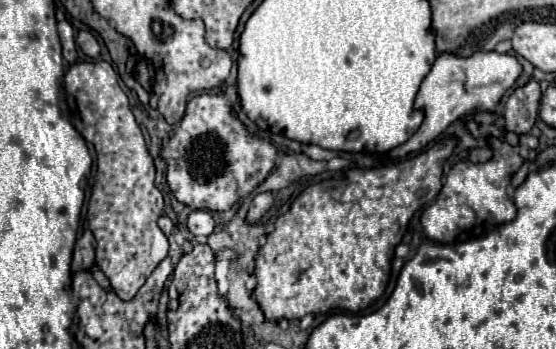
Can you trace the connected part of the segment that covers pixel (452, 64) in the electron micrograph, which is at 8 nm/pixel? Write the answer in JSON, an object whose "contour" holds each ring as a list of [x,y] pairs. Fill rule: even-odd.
{"contour":[[[496,51],[490,53],[474,53],[468,59],[454,57],[454,55],[438,55],[430,73],[420,85],[418,97],[416,97],[416,107],[424,111],[424,123],[420,129],[404,143],[394,147],[394,151],[386,153],[384,157],[388,159],[402,159],[414,151],[424,149],[428,143],[432,143],[440,133],[446,131],[450,123],[454,123],[458,117],[480,109],[492,113],[502,99],[502,95],[514,85],[518,75],[522,73],[522,65],[516,61],[512,55],[500,55]]]}

